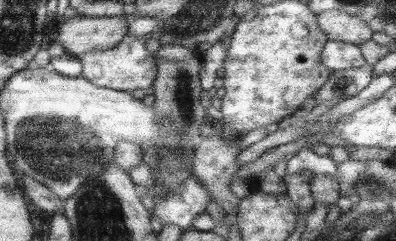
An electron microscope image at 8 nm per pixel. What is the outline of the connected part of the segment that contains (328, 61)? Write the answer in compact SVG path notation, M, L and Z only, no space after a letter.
M328 41L325 43L321 47L319 60L330 71L357 68L365 63L356 44L338 41Z

